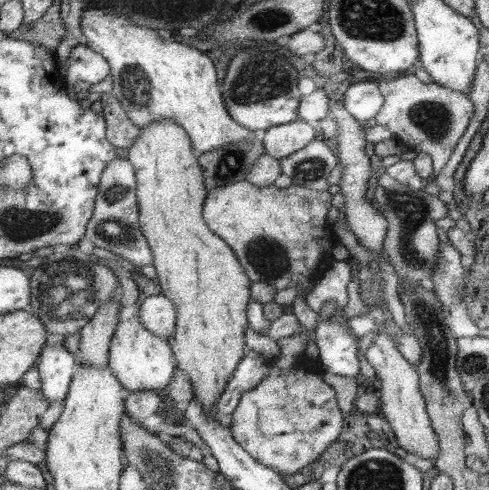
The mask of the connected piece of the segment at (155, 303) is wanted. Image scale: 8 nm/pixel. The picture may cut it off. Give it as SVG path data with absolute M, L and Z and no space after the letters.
M150 295L140 307L138 315L146 329L166 339L177 333L177 305L168 296Z

